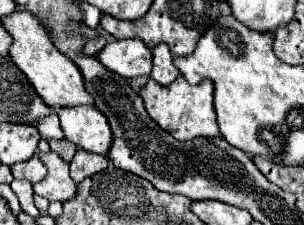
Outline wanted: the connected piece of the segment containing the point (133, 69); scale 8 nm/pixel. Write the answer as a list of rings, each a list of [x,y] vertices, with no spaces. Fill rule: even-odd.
[[[126,39],[126,41],[112,41],[108,43],[100,53],[100,63],[122,75],[124,79],[134,79],[142,75],[150,75],[152,61],[150,61],[150,49],[138,41],[138,39]]]

